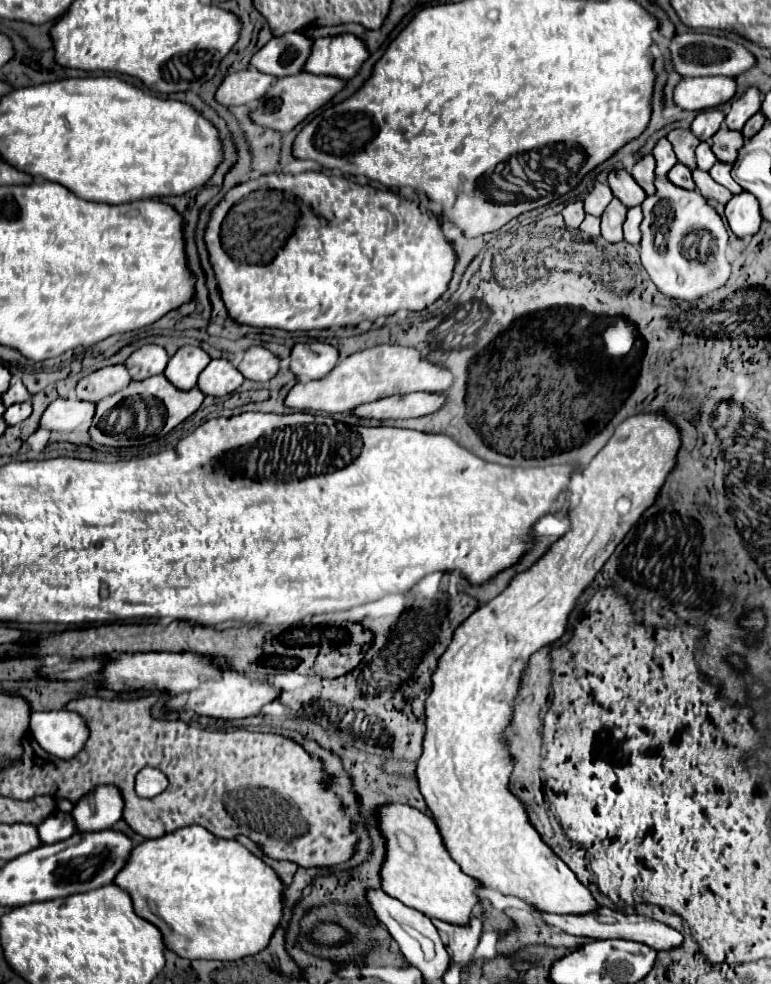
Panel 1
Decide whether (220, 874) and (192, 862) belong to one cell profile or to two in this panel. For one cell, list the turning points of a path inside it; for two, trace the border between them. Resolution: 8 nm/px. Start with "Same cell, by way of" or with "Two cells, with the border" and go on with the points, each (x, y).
Same cell, by way of (213, 879)

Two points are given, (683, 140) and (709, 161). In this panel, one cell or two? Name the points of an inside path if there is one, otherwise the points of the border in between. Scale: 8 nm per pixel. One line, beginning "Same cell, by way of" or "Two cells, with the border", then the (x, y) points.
Two cells, with the border (698, 168), (696, 164), (695, 151), (697, 150), (697, 147), (700, 145), (700, 142)

